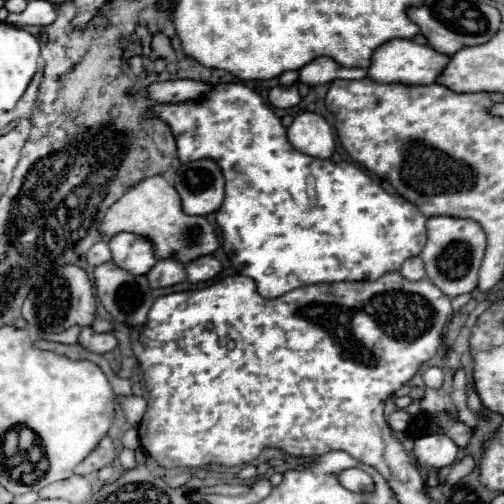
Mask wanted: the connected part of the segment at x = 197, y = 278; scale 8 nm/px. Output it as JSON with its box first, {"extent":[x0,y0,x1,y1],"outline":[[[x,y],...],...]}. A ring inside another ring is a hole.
{"extent":[186,257,220,283],"outline":[[[202,257],[196,259],[194,263],[186,265],[186,281],[188,283],[202,283],[202,281],[210,281],[220,273],[220,261],[214,257]]]}

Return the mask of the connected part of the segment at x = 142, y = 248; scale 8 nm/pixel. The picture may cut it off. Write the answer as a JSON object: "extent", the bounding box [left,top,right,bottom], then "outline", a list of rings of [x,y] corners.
{"extent":[108,233,156,275],"outline":[[[118,233],[108,241],[114,265],[130,271],[132,275],[146,275],[154,267],[156,257],[152,253],[152,243],[134,233]]]}

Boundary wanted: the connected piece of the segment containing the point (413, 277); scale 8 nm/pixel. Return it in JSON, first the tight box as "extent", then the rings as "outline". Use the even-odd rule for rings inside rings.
{"extent":[400,257,426,281],"outline":[[[412,257],[412,259],[408,259],[408,261],[402,265],[400,273],[402,273],[406,279],[410,279],[410,281],[420,281],[420,279],[426,277],[424,263],[422,263],[420,257]]]}

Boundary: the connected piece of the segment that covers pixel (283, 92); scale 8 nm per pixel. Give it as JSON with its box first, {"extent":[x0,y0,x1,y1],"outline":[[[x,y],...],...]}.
{"extent":[268,85,300,109],"outline":[[[276,85],[274,89],[270,89],[268,93],[268,101],[272,107],[278,107],[278,109],[290,109],[294,105],[300,103],[300,93],[298,93],[298,87],[296,85]]]}

